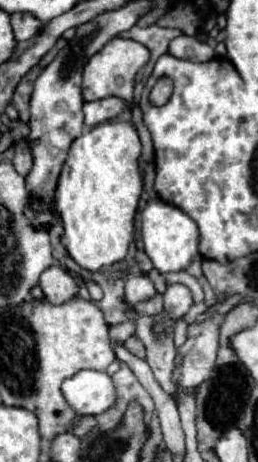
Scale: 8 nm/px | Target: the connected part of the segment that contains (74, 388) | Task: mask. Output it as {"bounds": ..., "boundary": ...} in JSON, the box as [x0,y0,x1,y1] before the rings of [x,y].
{"bounds":[62,370,116,414],"boundary":[[[80,370],[62,386],[66,402],[78,414],[104,414],[116,402],[116,388],[106,372]]]}

